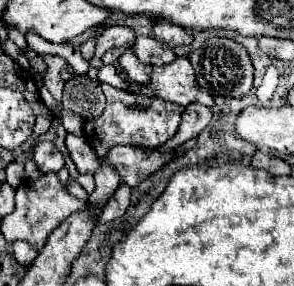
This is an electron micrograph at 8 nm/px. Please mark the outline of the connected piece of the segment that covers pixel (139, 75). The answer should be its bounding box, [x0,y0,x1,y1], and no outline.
[118,48,152,84]

